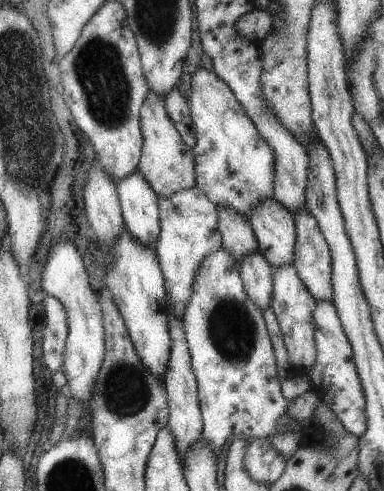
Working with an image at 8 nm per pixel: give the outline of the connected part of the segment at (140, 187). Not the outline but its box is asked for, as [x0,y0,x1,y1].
[115,170,160,247]

